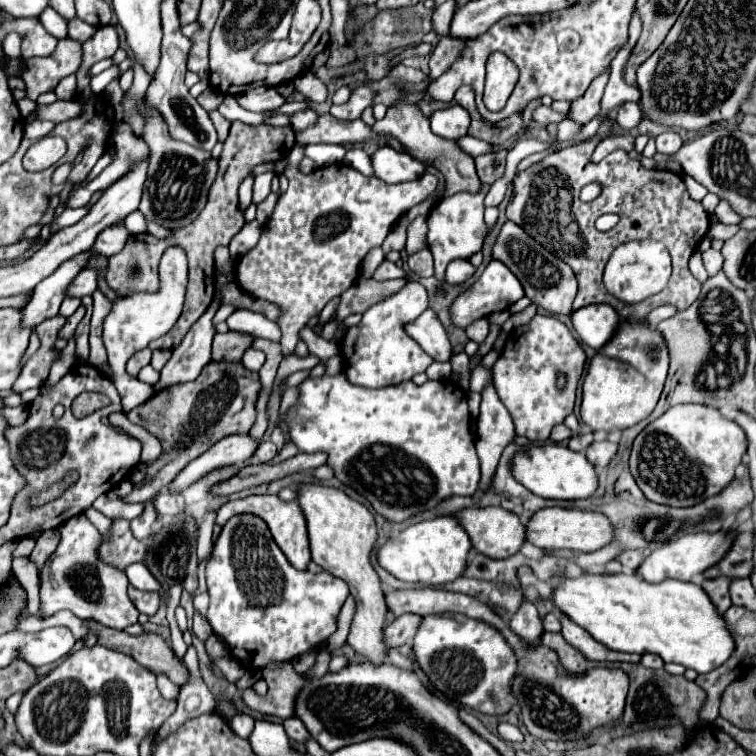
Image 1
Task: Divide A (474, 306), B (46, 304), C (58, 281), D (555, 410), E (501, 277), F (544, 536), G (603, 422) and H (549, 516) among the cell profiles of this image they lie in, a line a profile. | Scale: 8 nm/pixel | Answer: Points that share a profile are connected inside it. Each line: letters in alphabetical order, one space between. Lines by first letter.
A E
B C
D
F H
G

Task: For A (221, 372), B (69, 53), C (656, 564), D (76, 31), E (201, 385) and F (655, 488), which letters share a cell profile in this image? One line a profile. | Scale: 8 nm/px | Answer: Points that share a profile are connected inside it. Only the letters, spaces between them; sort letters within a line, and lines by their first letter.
A E
B
C
D
F

